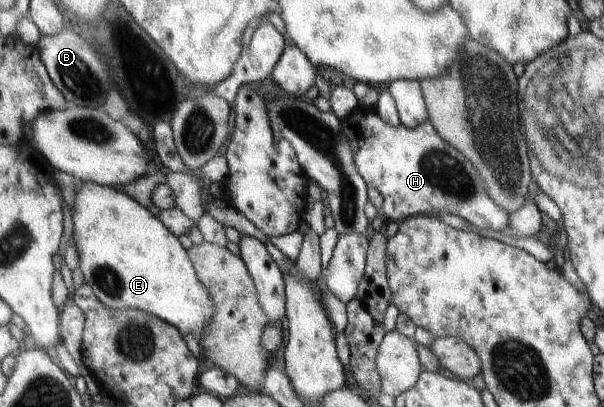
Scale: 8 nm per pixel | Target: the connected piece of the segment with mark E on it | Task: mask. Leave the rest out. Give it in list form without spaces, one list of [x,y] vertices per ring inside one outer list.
[[[83,181],[77,183],[75,193],[71,213],[71,243],[75,243],[79,253],[79,269],[83,273],[84,283],[91,287],[95,297],[111,309],[131,308],[151,313],[173,325],[181,335],[193,335],[199,342],[201,327],[211,321],[215,307],[211,295],[197,279],[188,251],[181,246],[179,238],[175,237],[157,216],[153,216],[122,189]]]

